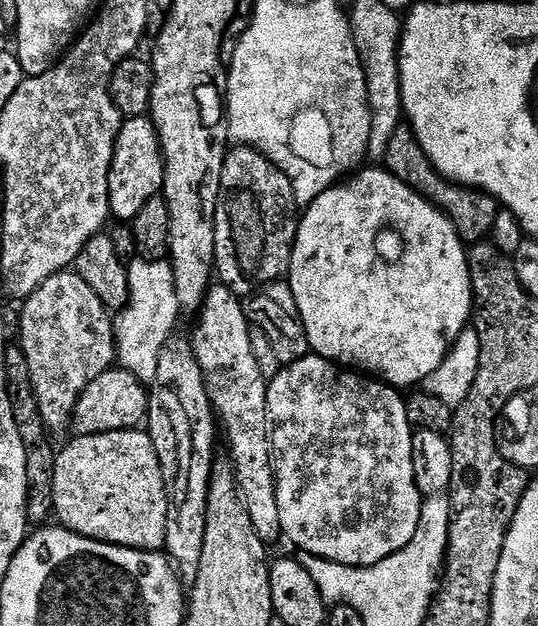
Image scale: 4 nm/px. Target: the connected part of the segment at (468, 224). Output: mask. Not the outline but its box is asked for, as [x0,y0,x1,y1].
[384,124,500,244]

